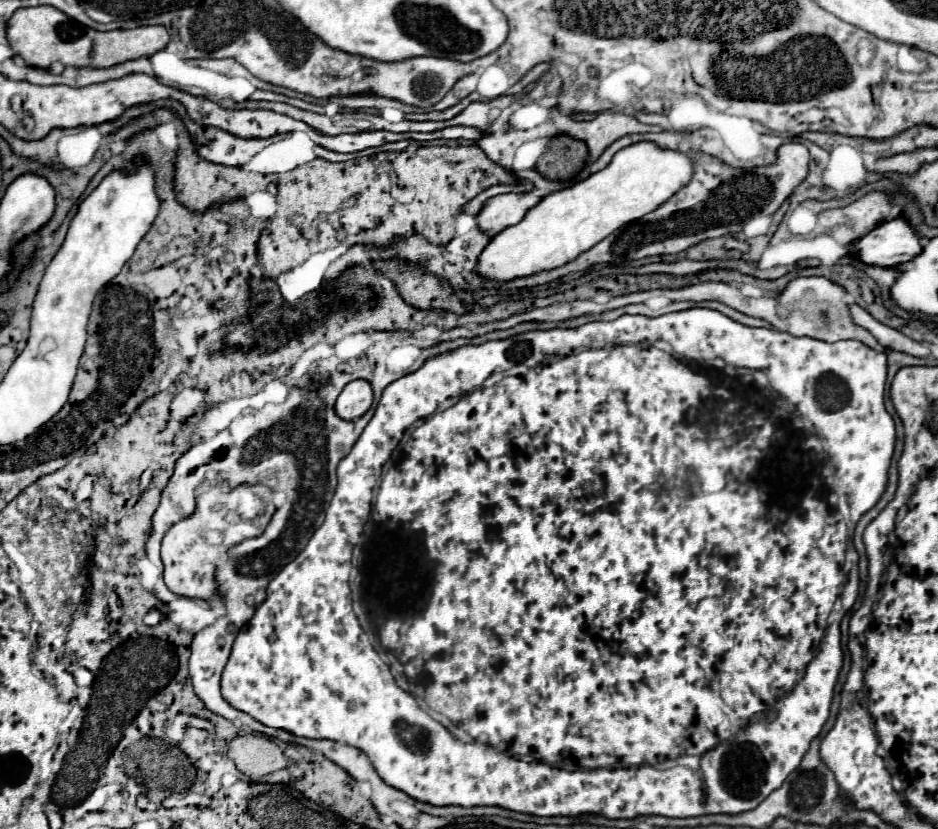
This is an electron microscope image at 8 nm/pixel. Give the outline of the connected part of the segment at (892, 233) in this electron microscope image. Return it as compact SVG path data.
M891 219L853 243L853 257L873 267L895 267L921 251L919 237L905 219Z

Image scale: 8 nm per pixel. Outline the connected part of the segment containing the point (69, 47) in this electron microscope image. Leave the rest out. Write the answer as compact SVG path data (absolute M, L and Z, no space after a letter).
M27 7L17 9L7 23L7 39L15 55L19 55L25 65L47 69L53 63L63 63L65 67L89 67L107 69L125 61L151 57L169 43L169 33L165 27L137 27L137 29L117 29L117 31L95 31L85 27L55 7Z

